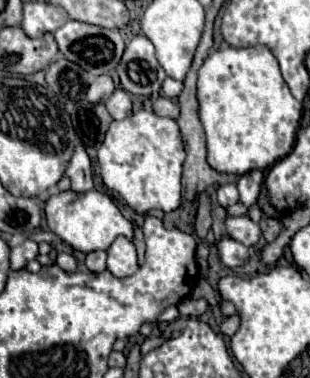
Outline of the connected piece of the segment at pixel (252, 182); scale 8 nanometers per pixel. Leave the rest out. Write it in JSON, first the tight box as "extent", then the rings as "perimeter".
{"extent":[238,170,264,206],"perimeter":[[[260,170],[248,172],[244,176],[240,176],[238,180],[238,192],[240,192],[240,202],[246,206],[252,206],[258,202],[258,194],[260,194],[260,186],[264,182],[264,174]]]}

